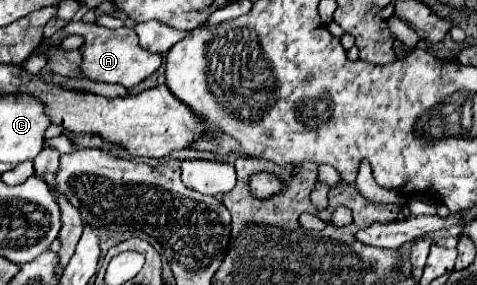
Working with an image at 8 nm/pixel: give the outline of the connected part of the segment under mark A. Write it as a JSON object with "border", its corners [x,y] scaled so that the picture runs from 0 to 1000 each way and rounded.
{"border":[[[187,84],[182,147],[174,161],[174,260],[203,288],[245,288],[262,309],[287,302],[296,281],[312,274],[338,225],[342,196],[333,182],[312,182],[287,154],[287,119],[275,98],[229,105],[208,84]]]}

